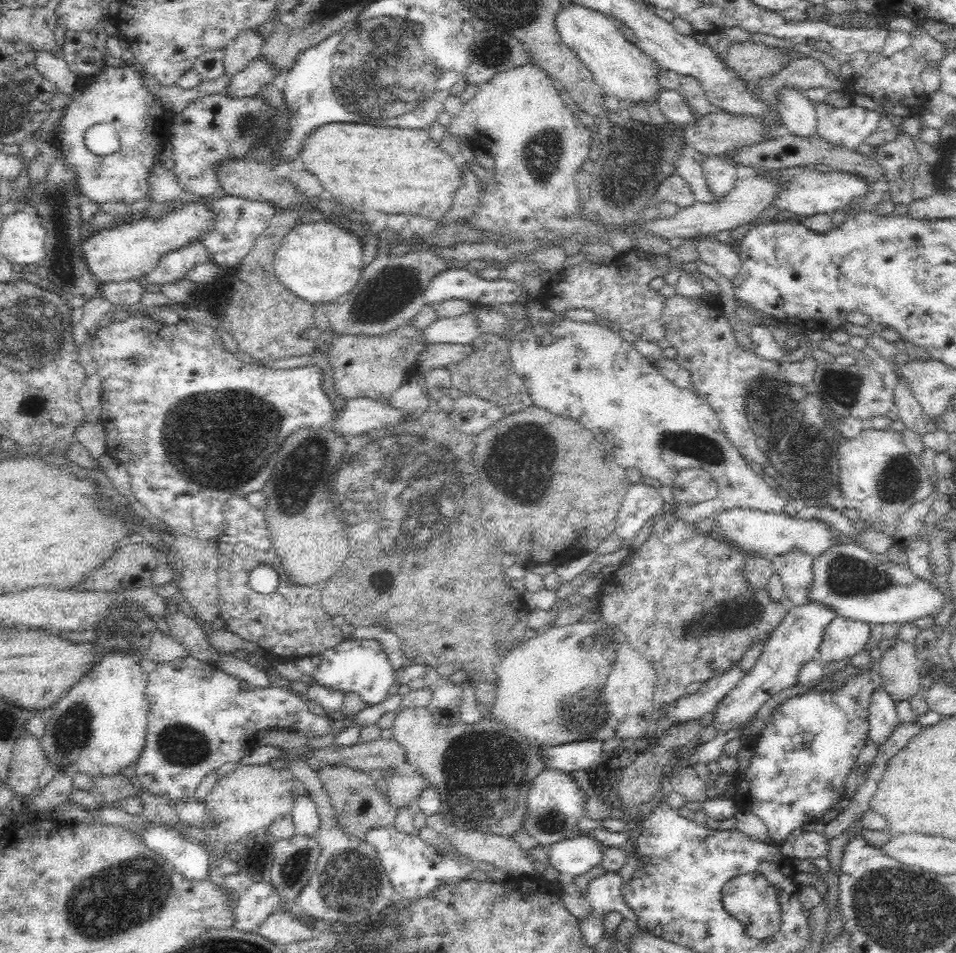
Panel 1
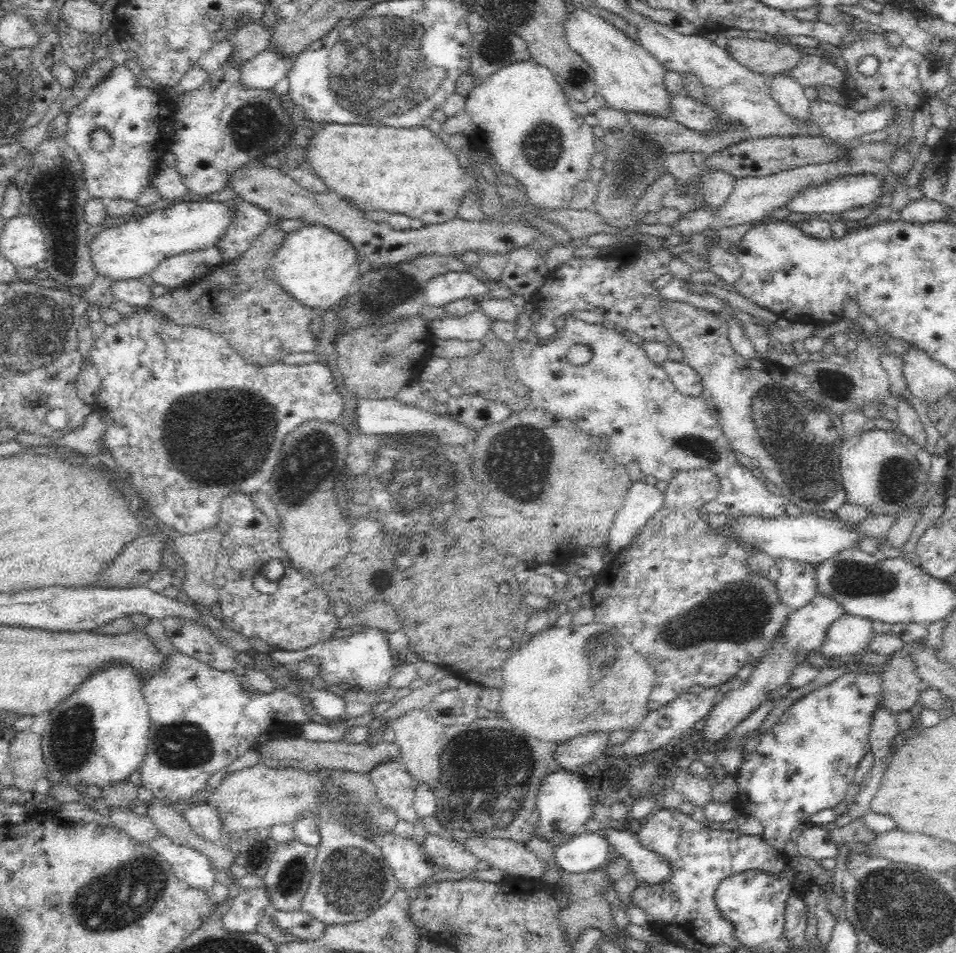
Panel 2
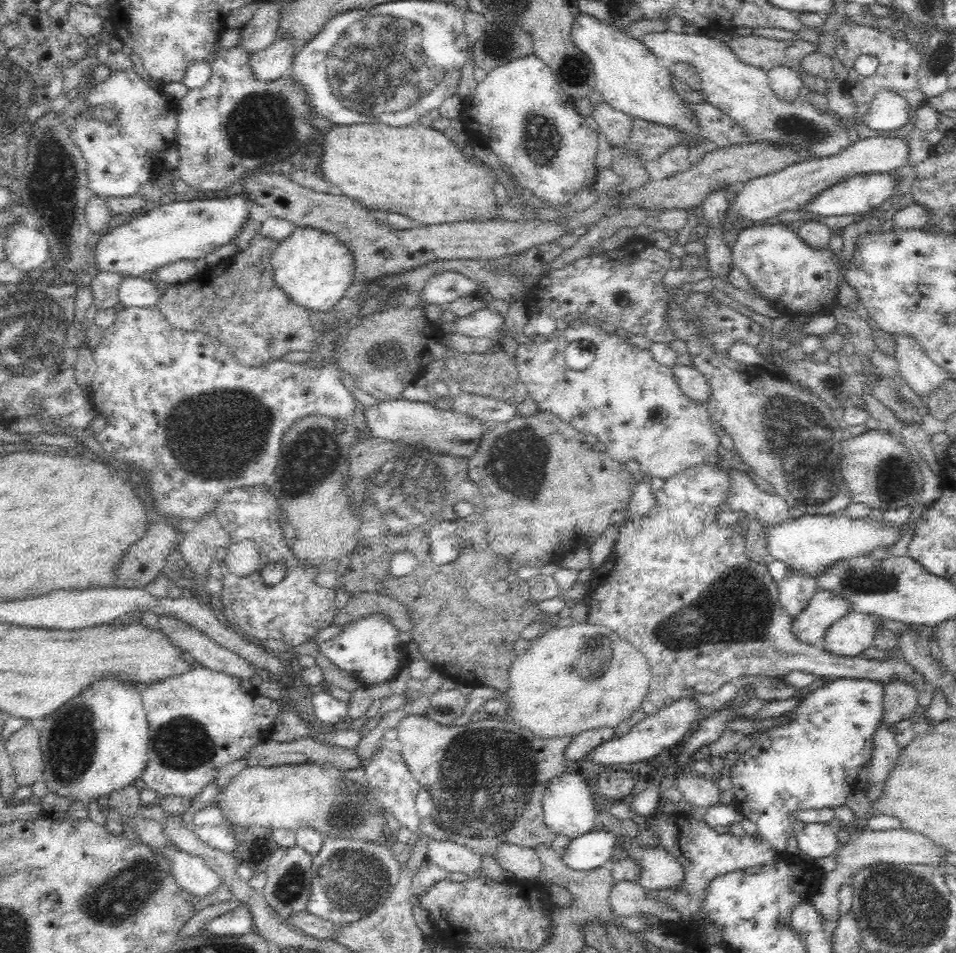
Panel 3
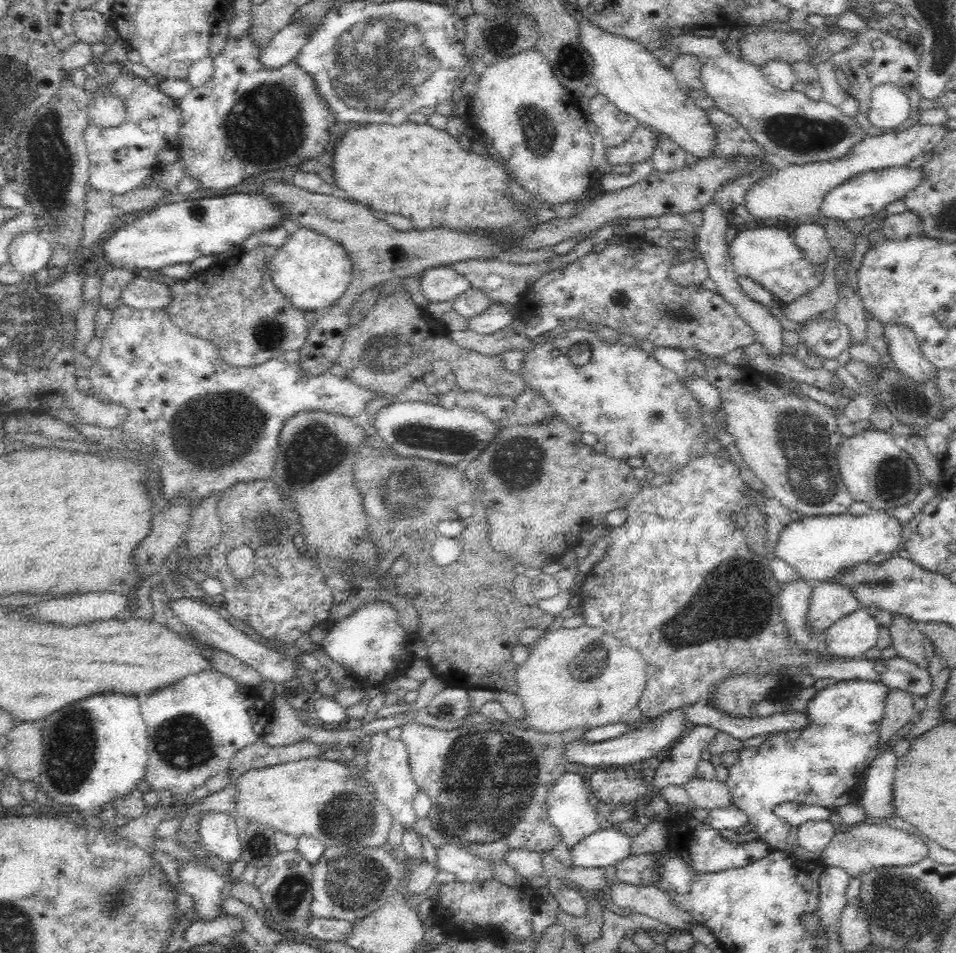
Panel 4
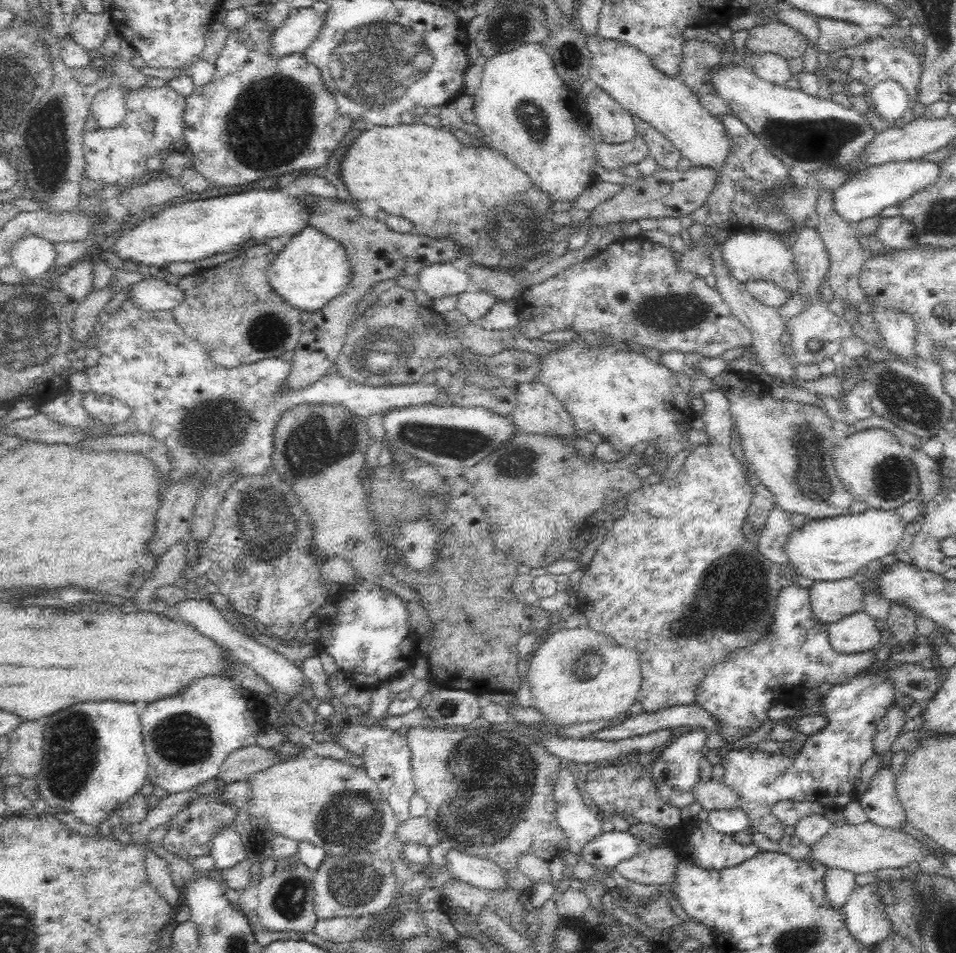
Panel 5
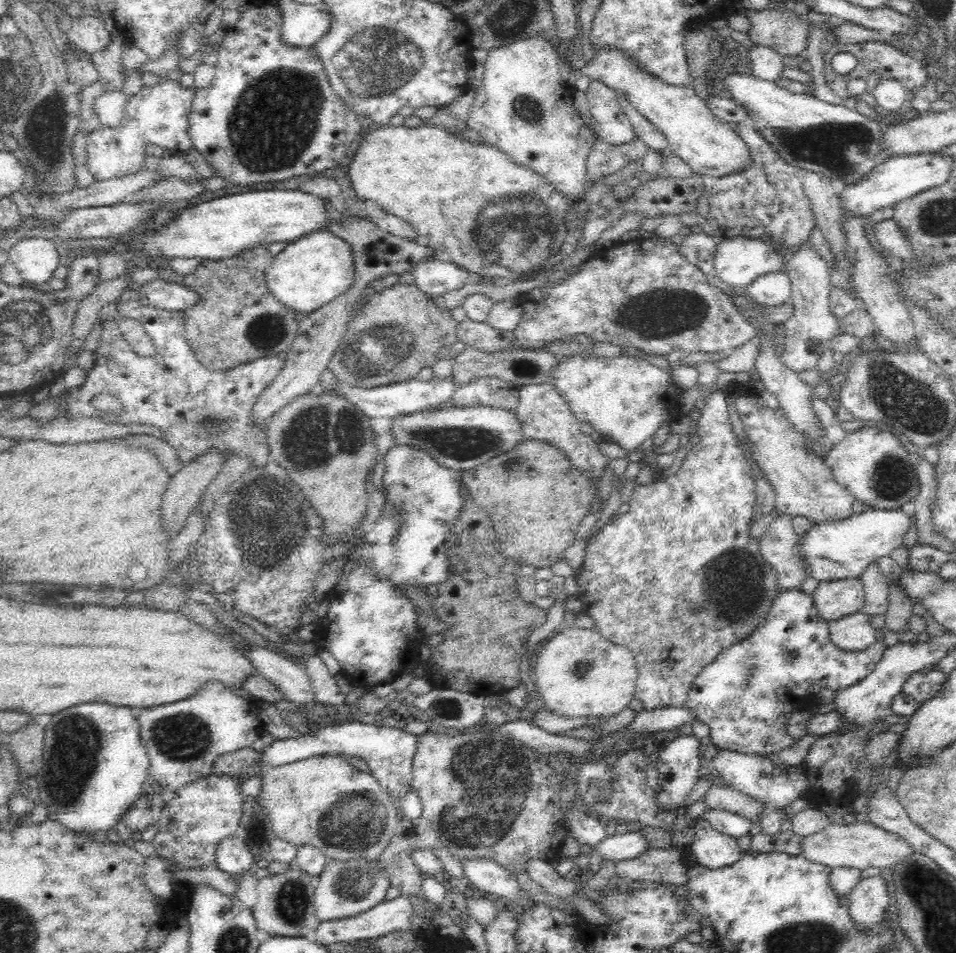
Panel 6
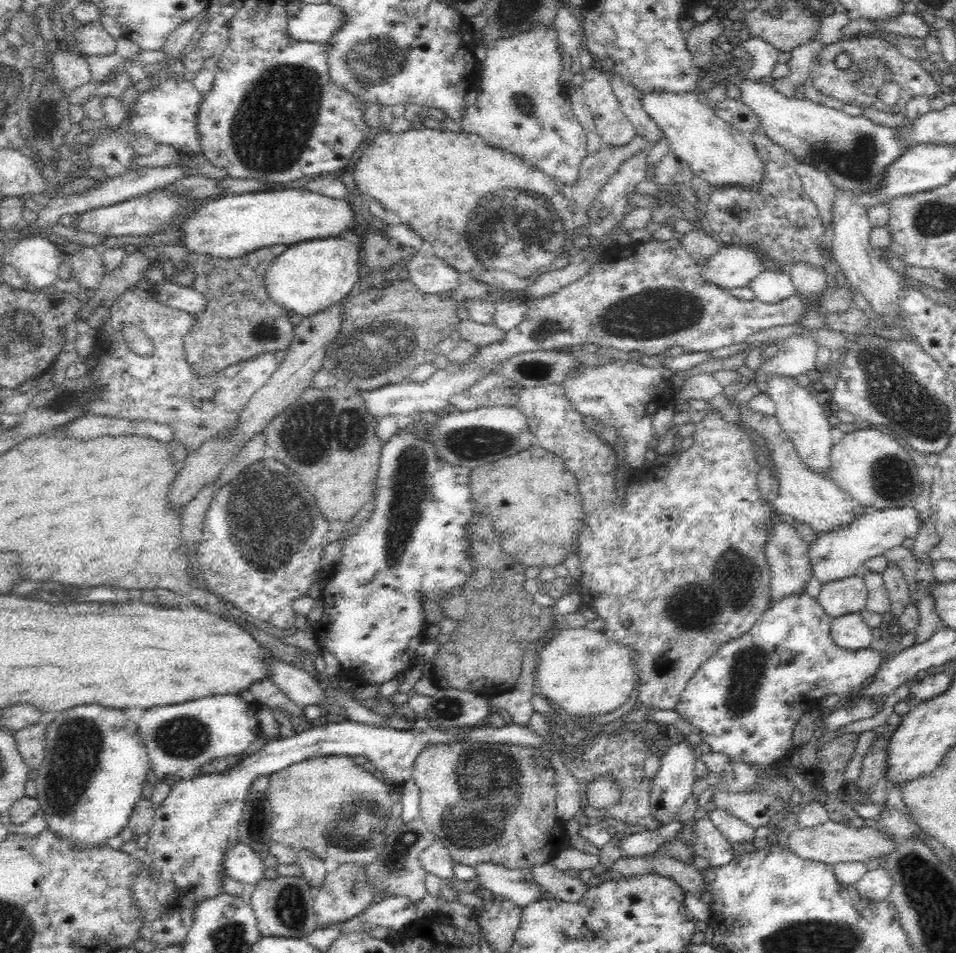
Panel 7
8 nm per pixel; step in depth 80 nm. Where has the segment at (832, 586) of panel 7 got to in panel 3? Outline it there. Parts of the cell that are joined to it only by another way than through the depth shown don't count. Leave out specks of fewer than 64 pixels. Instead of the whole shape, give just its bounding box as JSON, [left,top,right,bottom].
[791,589,850,645]

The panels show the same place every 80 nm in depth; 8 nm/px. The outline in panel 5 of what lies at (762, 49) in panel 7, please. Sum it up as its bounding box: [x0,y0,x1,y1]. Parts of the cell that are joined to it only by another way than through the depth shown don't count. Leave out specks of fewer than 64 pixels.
[749,53,794,86]

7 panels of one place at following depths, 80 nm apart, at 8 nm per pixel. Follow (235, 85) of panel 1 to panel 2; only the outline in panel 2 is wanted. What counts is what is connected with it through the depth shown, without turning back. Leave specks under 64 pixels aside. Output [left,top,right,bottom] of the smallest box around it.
[240,49,290,90]

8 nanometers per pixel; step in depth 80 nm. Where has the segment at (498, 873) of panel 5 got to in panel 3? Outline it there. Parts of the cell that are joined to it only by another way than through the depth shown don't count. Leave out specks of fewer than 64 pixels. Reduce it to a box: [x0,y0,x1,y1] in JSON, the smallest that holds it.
[427,840,481,874]

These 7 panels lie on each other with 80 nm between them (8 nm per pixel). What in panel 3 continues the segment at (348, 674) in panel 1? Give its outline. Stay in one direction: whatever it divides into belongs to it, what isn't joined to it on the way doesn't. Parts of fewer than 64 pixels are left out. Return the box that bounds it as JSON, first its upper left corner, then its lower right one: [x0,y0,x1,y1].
[316,616,406,684]

